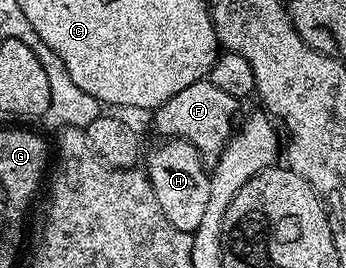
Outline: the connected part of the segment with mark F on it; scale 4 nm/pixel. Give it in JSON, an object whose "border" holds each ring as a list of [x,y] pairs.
{"border":[[[205,78],[186,86],[186,90],[178,90],[174,98],[155,108],[151,113],[152,124],[161,132],[161,137],[185,140],[193,144],[200,151],[205,168],[211,170],[237,127],[236,108],[238,101],[233,96],[218,90],[218,86],[214,86],[211,79]]]}

